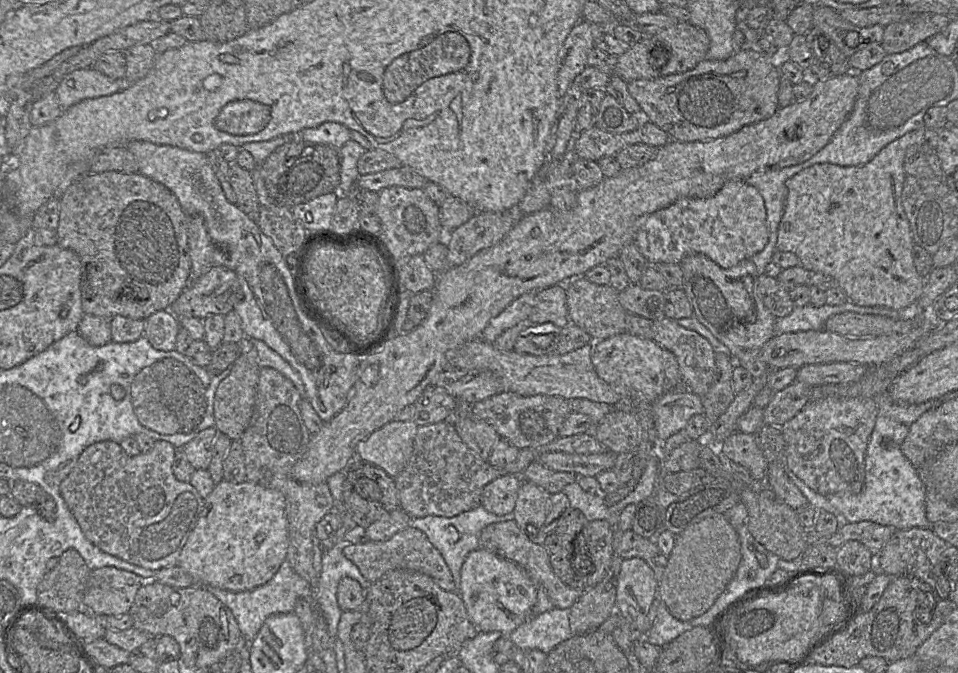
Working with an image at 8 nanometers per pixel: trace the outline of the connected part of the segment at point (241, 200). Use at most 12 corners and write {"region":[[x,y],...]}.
{"region":[[229,163],[234,203],[254,222],[259,203],[251,173]]}

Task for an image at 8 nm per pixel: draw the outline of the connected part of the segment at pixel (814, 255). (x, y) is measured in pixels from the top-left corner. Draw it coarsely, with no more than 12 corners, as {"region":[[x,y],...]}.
{"region":[[909,146],[786,181],[776,250],[859,306],[912,309]]}

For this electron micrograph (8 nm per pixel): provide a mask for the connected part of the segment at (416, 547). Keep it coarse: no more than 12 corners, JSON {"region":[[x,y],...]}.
{"region":[[411,526],[386,541],[349,545],[344,556],[371,584],[393,570],[429,576],[456,592],[427,536]]}

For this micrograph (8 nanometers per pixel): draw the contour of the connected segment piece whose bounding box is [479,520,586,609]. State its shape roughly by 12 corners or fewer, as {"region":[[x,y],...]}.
{"region":[[514,520],[485,527],[479,548],[520,566],[554,608],[586,591],[565,585],[543,545]]}

